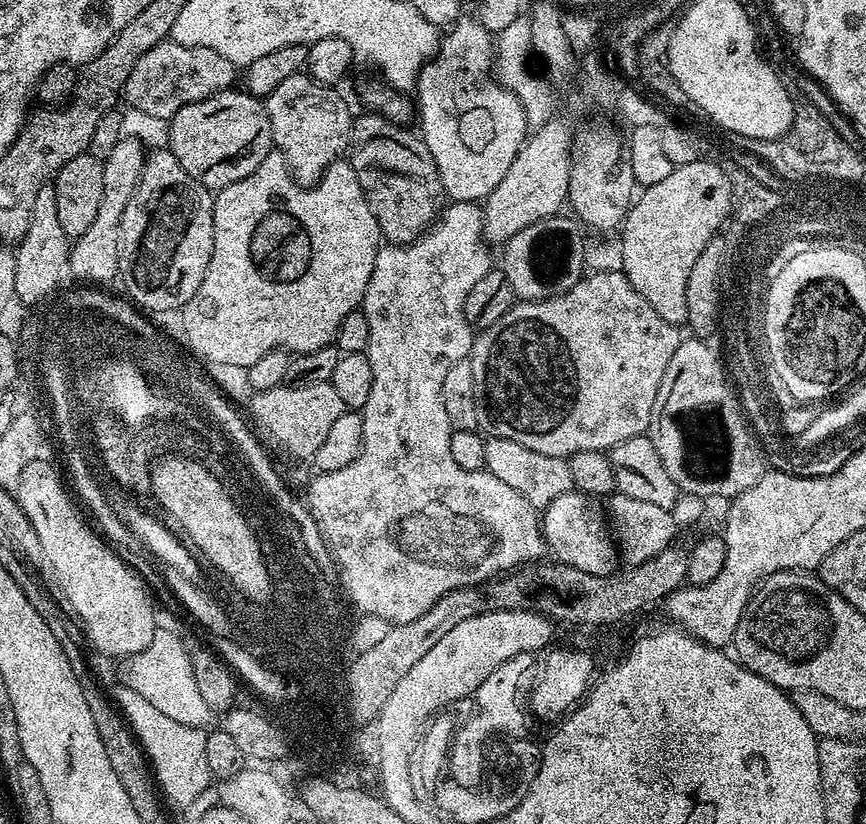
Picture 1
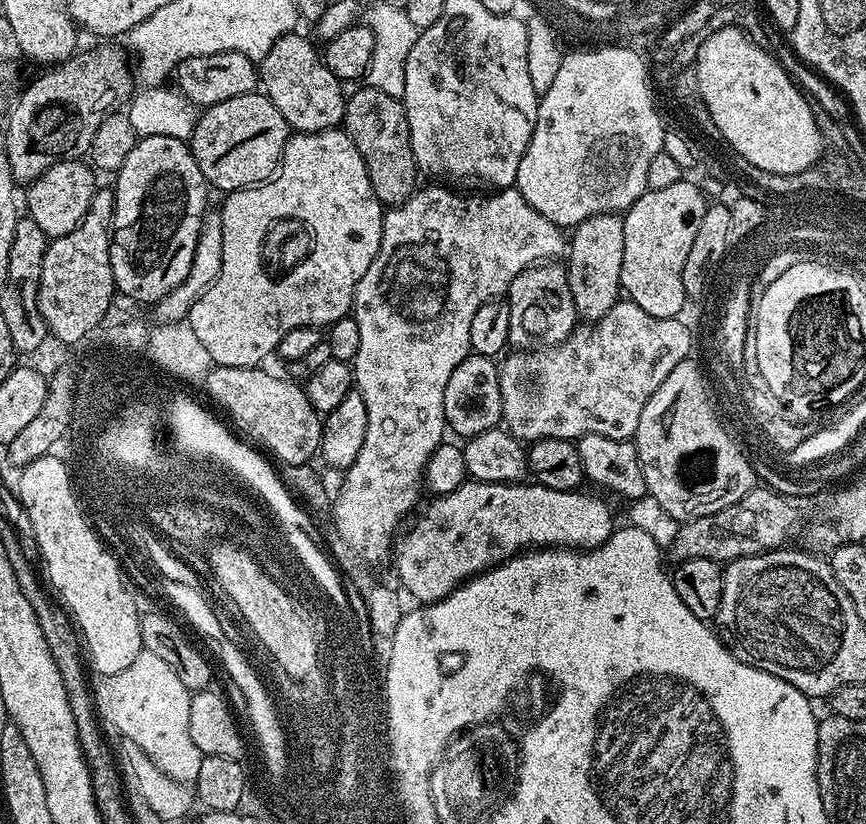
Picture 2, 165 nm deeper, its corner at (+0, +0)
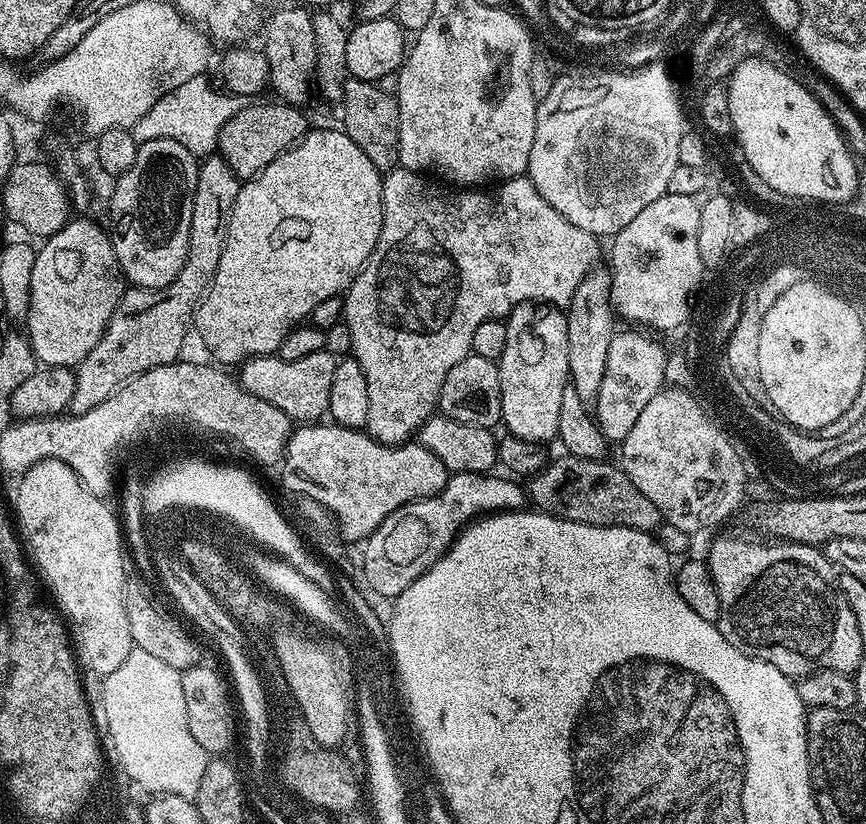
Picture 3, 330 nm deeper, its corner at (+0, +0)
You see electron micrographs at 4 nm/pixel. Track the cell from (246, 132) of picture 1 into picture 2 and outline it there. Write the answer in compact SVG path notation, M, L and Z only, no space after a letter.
M263 91L247 92L238 98L226 98L226 102L209 104L199 113L190 139L190 147L194 154L194 162L198 162L198 170L202 170L205 180L220 194L237 192L239 188L251 188L265 183L276 175L284 147L288 141L290 129L286 118L278 114L278 106L270 102Z

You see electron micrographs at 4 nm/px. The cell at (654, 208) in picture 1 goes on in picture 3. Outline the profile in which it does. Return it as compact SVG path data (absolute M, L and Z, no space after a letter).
M665 192L659 196L654 202L650 202L650 206L646 206L646 210L640 211L626 227L616 233L612 244L612 268L610 267L610 275L612 277L612 302L614 312L617 317L620 316L624 320L629 320L629 325L643 326L648 330L656 330L652 328L661 328L667 330L678 326L679 323L685 321L684 308L688 308L688 292L692 292L692 284L696 284L696 272L702 274L705 266L702 258L698 254L698 218L700 217L700 204L693 197L683 196L682 194L670 194Z

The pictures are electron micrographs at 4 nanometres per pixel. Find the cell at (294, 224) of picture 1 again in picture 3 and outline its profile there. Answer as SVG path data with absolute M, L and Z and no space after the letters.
M339 127L315 128L305 132L304 137L297 144L287 148L278 158L274 158L274 162L270 162L270 166L262 169L259 176L245 179L238 190L238 198L234 198L218 270L214 274L212 285L204 293L203 300L196 305L194 317L194 329L201 334L202 341L206 342L206 346L212 351L213 361L219 362L221 365L233 364L236 366L254 356L273 355L276 347L282 342L282 338L286 338L288 332L311 317L314 306L318 306L318 302L326 302L326 298L334 298L347 293L348 287L355 282L356 276L364 269L365 262L376 248L384 217L382 174L376 169L374 162L370 162L370 158L366 158L366 154L362 150L358 150L358 146L354 146L352 139Z

